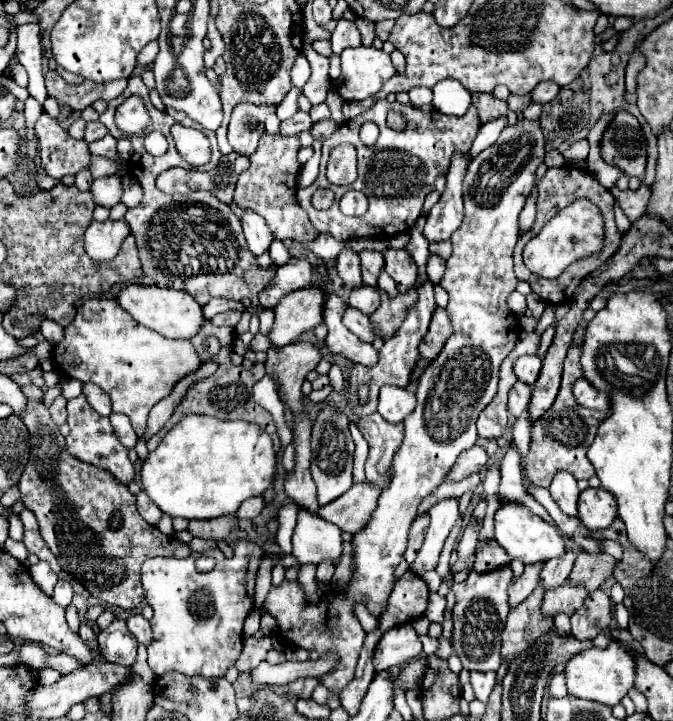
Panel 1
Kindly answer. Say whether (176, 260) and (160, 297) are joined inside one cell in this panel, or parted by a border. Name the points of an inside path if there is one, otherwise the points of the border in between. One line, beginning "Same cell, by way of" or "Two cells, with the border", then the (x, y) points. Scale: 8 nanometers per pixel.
Two cells, with the border (156, 286), (159, 286), (160, 288), (170, 287), (173, 289), (186, 291), (202, 307)

